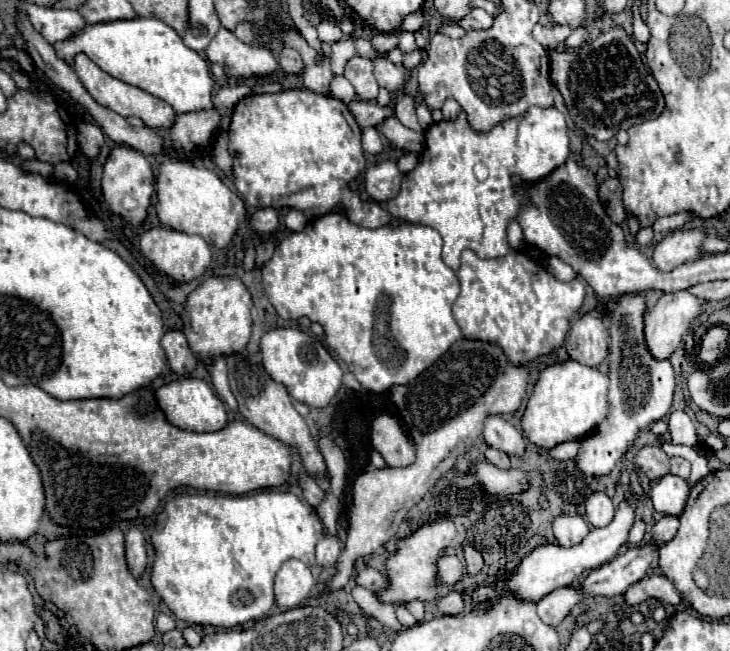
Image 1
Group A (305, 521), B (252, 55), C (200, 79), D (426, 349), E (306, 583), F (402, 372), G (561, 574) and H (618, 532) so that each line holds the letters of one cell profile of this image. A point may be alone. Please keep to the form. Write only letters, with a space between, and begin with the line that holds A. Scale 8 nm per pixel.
A
B
C
D F
E
G H

